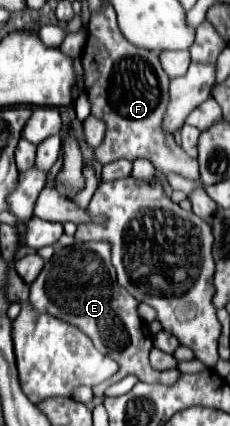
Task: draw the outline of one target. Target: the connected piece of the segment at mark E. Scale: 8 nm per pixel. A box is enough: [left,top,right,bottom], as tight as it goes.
[28,240,180,398]

